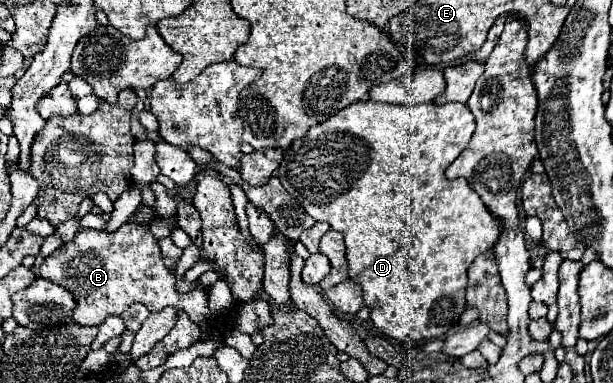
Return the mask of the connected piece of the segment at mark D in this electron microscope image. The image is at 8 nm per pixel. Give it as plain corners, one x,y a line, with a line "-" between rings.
367,100
367,102
353,102
347,108
339,110
335,116
331,116
329,120
325,120
317,126
311,126
303,138
295,140
287,150
283,150
283,160
277,168
277,176
283,184
283,188
289,192
291,198
295,198
305,208
305,212
311,218
327,222
333,230
343,234
345,246
347,246
349,278
361,286
365,306
371,310
371,320
377,326
377,330
391,338
423,342
423,340
445,336
449,332
449,328
453,328
459,322
459,318
467,306
465,288
467,288
469,266
473,264
473,260
479,254
485,254
487,250
491,250
503,232
501,220
489,214
489,210
483,204
483,200
479,198
479,194
475,194
473,186
465,178
449,180
445,176
445,168
461,154
461,150
471,140
473,132
475,132
475,118
473,118
471,110
467,108
467,104
451,102
451,104
439,106
439,104
429,102
429,104
417,104
417,106
393,106
393,104
377,104
377,102

